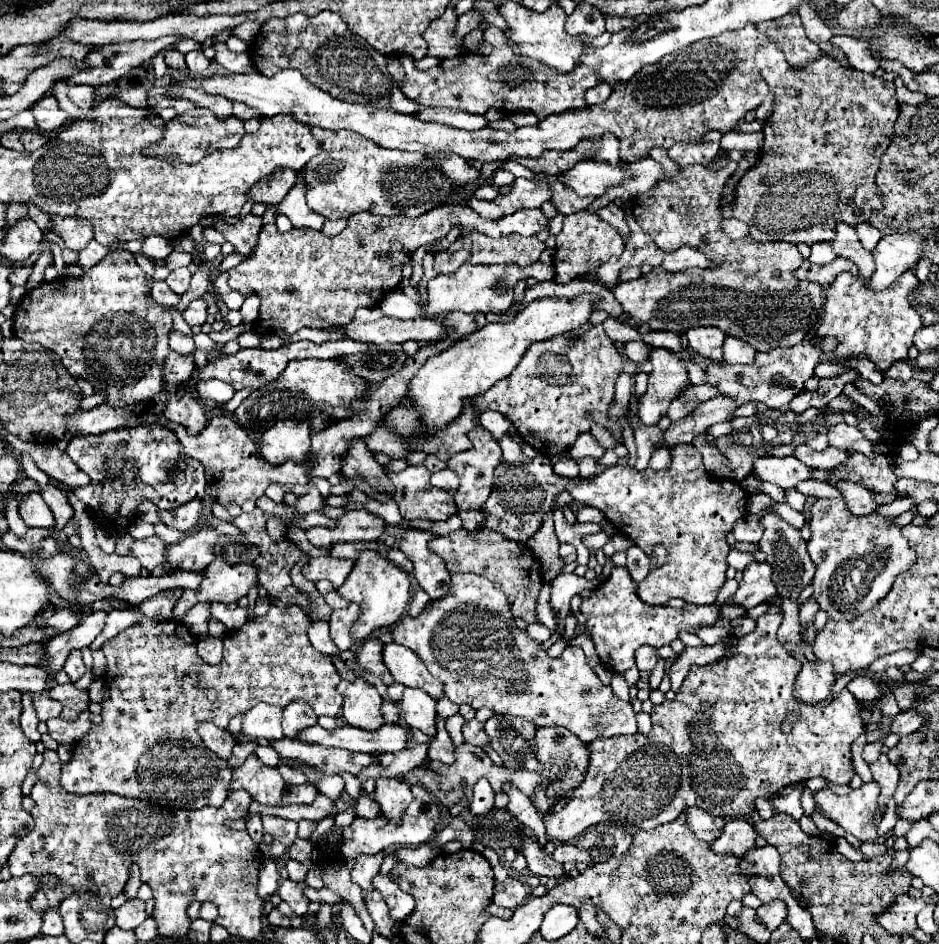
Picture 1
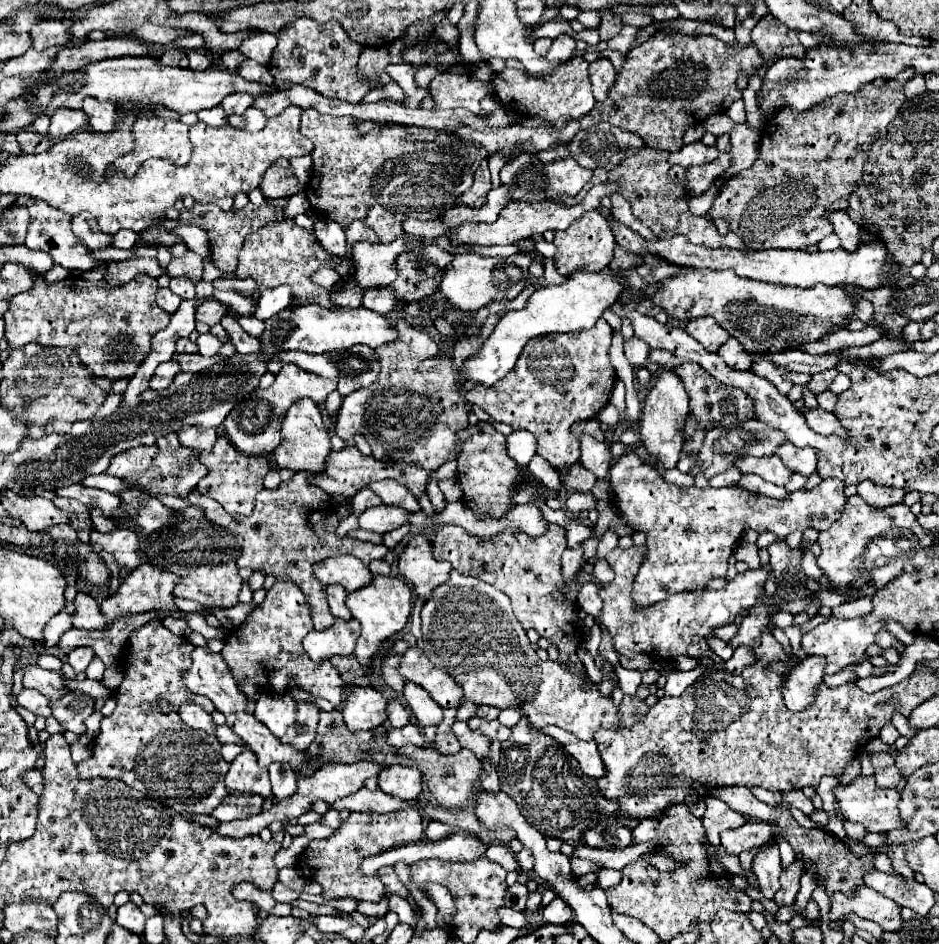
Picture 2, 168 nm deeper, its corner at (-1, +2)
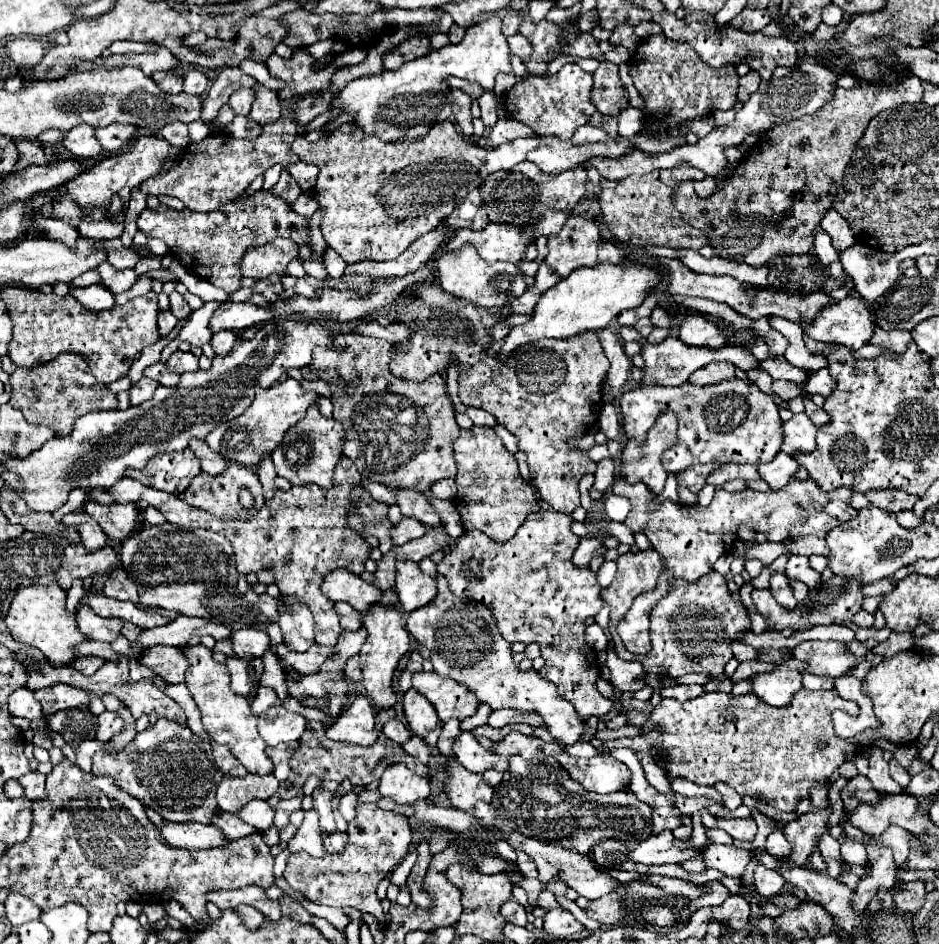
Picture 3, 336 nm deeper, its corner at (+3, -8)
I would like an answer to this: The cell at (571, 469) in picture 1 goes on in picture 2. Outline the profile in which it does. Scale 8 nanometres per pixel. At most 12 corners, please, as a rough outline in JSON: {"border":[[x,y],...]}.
{"border":[[580,463],[564,475],[566,489],[590,493],[596,477]]}

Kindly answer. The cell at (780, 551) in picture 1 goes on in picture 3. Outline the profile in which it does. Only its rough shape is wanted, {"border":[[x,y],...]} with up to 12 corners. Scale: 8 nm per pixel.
{"border":[[774,573],[770,589],[774,599],[794,609],[798,605],[786,573]]}

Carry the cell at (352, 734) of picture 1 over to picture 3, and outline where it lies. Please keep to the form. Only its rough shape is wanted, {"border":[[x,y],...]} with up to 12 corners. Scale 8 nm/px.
{"border":[[410,737],[402,749],[428,763],[430,747],[422,737]]}

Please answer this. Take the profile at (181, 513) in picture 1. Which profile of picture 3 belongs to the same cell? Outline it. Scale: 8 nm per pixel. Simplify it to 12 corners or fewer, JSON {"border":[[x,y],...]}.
{"border":[[134,503],[98,505],[84,511],[112,541],[124,543],[142,527]]}

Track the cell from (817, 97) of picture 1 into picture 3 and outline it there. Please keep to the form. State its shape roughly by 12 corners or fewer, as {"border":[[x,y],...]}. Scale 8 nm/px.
{"border":[[922,81],[838,89],[674,207],[718,257],[812,251],[870,119]]}

